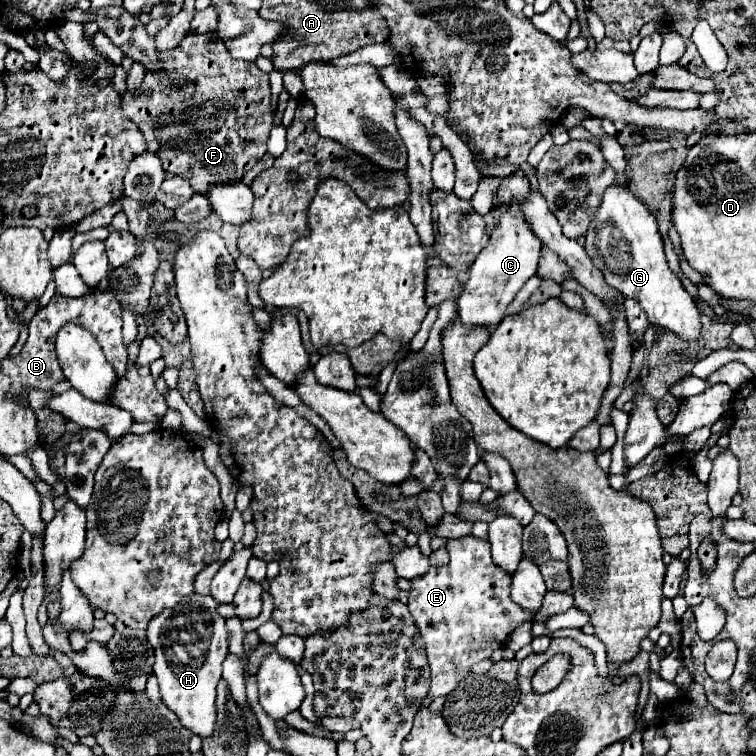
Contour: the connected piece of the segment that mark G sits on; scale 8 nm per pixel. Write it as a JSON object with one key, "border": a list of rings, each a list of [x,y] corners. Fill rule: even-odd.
{"border":[[[615,180],[605,188],[591,226],[593,232],[599,230],[603,236],[607,236],[589,238],[589,234],[585,234],[585,252],[593,258],[593,264],[603,270],[605,282],[623,292],[627,298],[635,298],[649,316],[651,324],[665,326],[683,340],[695,340],[701,330],[697,304],[687,294],[681,280],[669,270],[663,240],[657,232],[657,220],[647,206],[637,200],[627,186],[617,184]]]}

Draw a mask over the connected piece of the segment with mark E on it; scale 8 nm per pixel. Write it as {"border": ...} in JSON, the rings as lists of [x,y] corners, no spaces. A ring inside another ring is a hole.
{"border":[[[463,536],[453,540],[453,544],[447,546],[449,550],[449,564],[447,566],[431,566],[427,574],[417,576],[409,580],[411,590],[409,590],[409,612],[417,624],[417,630],[425,642],[427,650],[427,660],[429,660],[429,698],[437,696],[447,696],[451,694],[461,680],[465,680],[471,674],[471,666],[489,658],[495,650],[505,646],[509,634],[521,626],[525,620],[529,620],[531,612],[525,608],[519,608],[509,598],[509,586],[511,586],[511,576],[503,568],[499,568],[493,558],[491,558],[491,544],[489,540],[481,540],[475,536]]]}

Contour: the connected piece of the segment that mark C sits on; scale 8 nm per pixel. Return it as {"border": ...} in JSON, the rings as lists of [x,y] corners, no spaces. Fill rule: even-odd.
{"border":[[[513,174],[497,192],[497,200],[501,216],[499,222],[493,226],[489,244],[481,250],[481,254],[475,258],[475,262],[469,266],[469,278],[463,284],[463,292],[457,300],[459,310],[485,310],[485,328],[493,330],[499,320],[505,318],[507,306],[513,302],[515,294],[523,288],[523,284],[537,272],[537,262],[543,250],[543,242],[531,232],[527,222],[523,220],[521,208],[525,206],[527,192],[531,190],[531,184],[527,176]]]}

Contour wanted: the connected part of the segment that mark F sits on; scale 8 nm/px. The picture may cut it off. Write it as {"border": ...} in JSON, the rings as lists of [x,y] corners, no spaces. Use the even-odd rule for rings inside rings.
{"border":[[[189,34],[187,46],[177,46],[173,50],[159,52],[159,64],[159,72],[145,72],[145,78],[137,92],[127,90],[121,96],[121,114],[125,118],[131,118],[139,126],[139,130],[145,134],[147,148],[161,158],[165,172],[187,178],[195,192],[207,194],[207,188],[211,184],[241,180],[243,174],[253,168],[267,150],[267,138],[273,120],[269,110],[269,76],[261,72],[253,62],[235,60],[227,52],[223,40],[213,38],[211,34]],[[173,78],[187,78],[195,88],[193,96],[187,98],[179,84],[171,84]]]}

